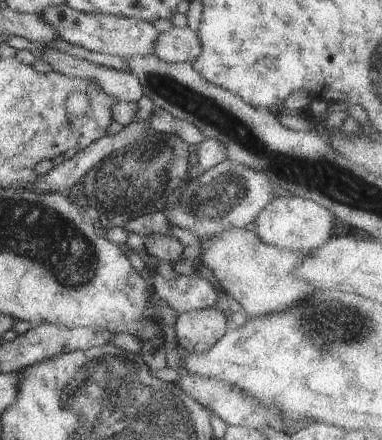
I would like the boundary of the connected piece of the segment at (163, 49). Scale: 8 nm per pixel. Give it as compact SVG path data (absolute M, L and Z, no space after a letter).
M188 26L172 27L160 33L155 42L155 55L169 63L192 63L200 53L198 33Z

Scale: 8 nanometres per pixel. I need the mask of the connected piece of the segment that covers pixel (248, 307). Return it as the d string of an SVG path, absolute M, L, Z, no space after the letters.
M227 228L224 232L217 235L201 236L199 240L202 264L216 276L225 293L243 306L248 317L257 317L283 311L286 307L293 305L296 297L308 296L316 292L316 288L313 285L307 283L305 280L296 279L291 274L293 268L299 265L306 252L291 251L290 249L264 244L255 232L245 228Z

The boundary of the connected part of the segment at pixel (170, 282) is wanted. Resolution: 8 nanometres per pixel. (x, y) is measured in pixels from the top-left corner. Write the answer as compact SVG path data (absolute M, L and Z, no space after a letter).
M156 274L153 276L155 296L165 300L179 314L216 306L220 293L206 279L179 274L175 279L166 279Z

